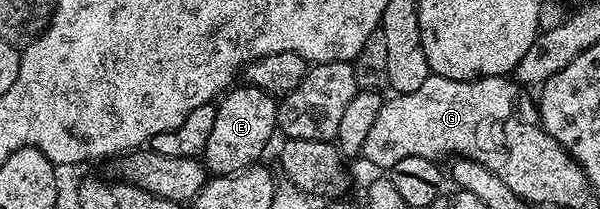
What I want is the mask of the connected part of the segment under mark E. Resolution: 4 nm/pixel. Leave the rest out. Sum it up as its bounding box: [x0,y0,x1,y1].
[201,86,279,176]

